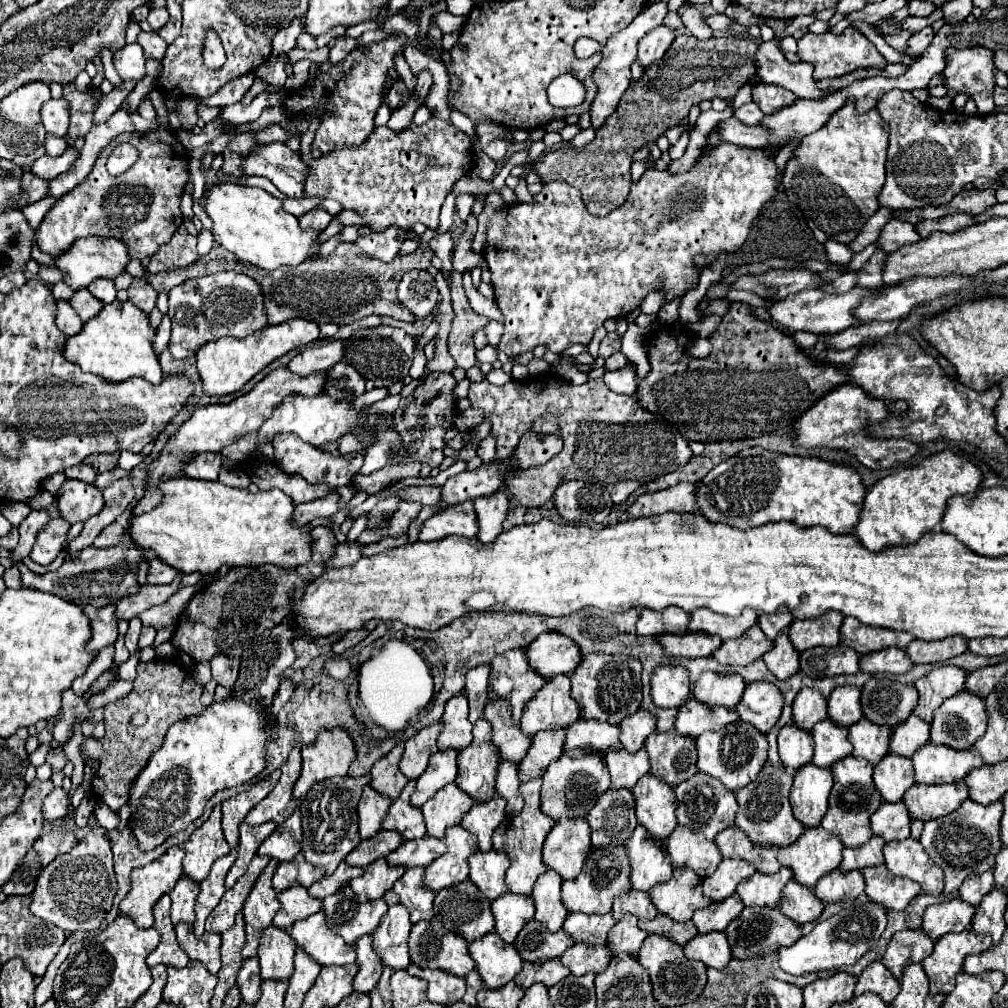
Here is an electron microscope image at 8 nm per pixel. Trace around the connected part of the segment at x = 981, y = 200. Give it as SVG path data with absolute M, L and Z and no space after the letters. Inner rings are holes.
M963 190L961 194L957 194L947 206L939 206L939 208L923 208L923 210L913 210L913 212L901 212L897 214L897 218L907 220L911 224L915 224L921 216L923 218L941 218L945 214L953 214L953 212L971 212L971 214L983 214L989 208L993 208L995 202L995 190Z

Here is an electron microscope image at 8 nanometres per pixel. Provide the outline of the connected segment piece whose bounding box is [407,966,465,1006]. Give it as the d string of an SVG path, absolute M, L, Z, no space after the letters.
M409 966L407 972L411 976L421 976L429 982L427 998L431 1002L439 1002L443 1006L451 1006L455 1002L461 1002L465 996L465 976L445 974L443 970L421 970L417 966Z

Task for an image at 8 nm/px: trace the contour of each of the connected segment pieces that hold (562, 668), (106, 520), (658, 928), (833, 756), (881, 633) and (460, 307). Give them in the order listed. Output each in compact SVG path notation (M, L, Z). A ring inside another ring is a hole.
M557 632L541 634L529 648L525 648L525 654L529 658L529 666L545 680L559 674L573 674L581 662L577 644Z
M129 476L113 482L109 488L103 489L103 498L105 498L105 506L99 514L89 518L84 526L85 530L89 528L96 528L92 534L99 535L99 530L102 531L106 526L113 523L119 514L123 514L123 510L127 508L127 504L133 500L133 488L131 488L131 480ZM89 527L89 528L87 528Z
M659 914L653 920L639 920L639 926L641 926L641 930L645 930L649 934L659 934L659 936L669 938L679 946L683 946L687 940L691 940L697 934L691 920L689 922L675 922L671 918L665 918L663 914Z
M821 720L811 730L815 752L813 752L813 764L819 768L829 768L833 762L841 760L843 756L849 756L849 740L847 740L847 728L833 726L829 720Z
M849 616L843 618L839 632L841 632L841 644L853 648L857 654L869 654L891 646L905 650L905 646L913 640L913 634L865 626L857 622L857 618L849 618Z
M453 272L451 300L453 300L455 318L453 318L453 326L451 326L451 334L449 334L449 352L455 358L457 366L469 370L476 364L473 332L483 328L487 324L487 318L477 314L469 306L469 300L467 300L463 286L461 286L461 274L459 272Z

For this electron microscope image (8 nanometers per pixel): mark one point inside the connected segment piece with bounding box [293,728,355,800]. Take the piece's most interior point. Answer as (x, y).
(333, 752)

